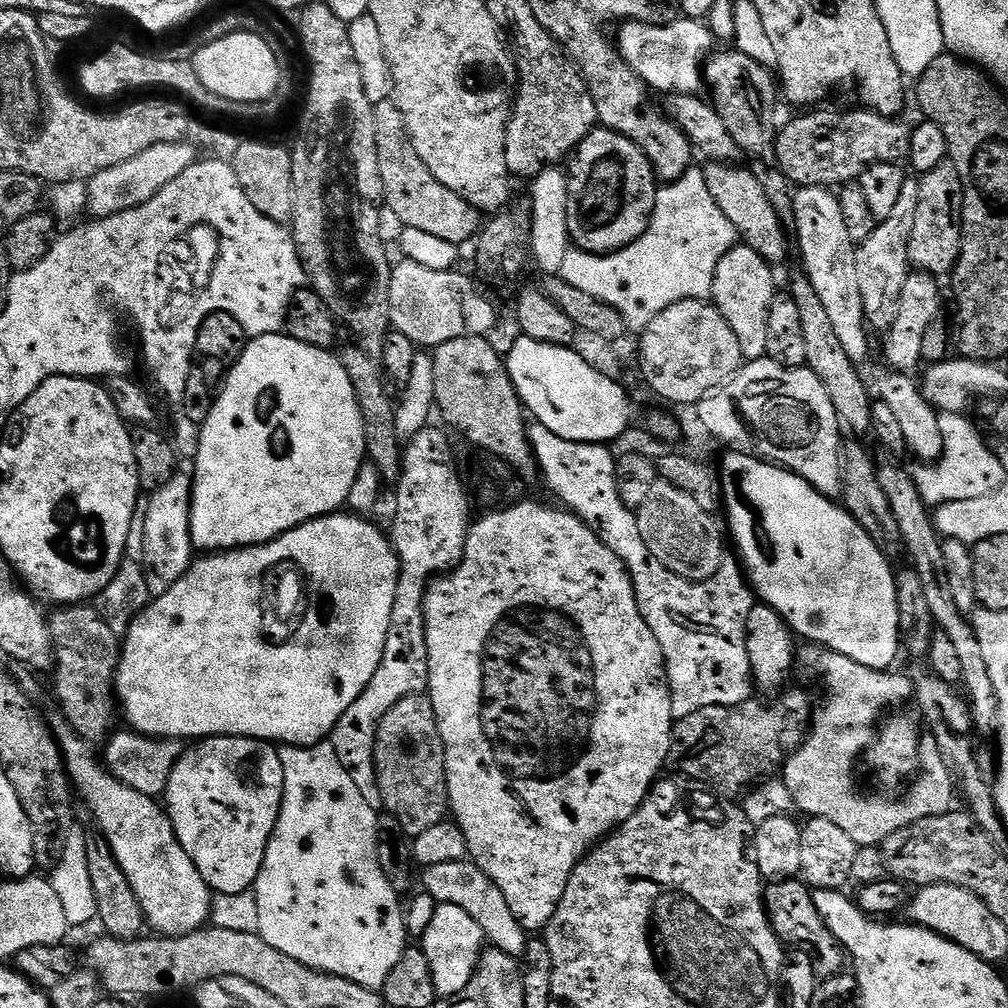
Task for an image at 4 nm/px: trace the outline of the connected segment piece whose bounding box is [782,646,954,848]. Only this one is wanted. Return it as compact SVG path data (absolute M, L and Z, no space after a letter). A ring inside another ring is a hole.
M819 646L807 650L817 674L824 679L828 697L821 704L819 701L807 736L782 765L782 779L793 795L795 807L800 812L804 811L805 817L834 822L838 830L850 834L861 848L883 845L890 834L914 822L922 822L922 818L953 811L954 781L946 762L942 762L938 742L930 734L921 735L918 775L907 785L908 793L901 800L867 796L856 789L856 763L859 760L861 763L868 745L872 743L882 720L880 715L891 704L904 704L913 699L911 679L907 675L899 676L896 670L870 670L870 666L862 666Z

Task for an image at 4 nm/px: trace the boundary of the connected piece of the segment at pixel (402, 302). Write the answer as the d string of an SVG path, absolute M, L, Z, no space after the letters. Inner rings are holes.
M416 260L392 269L391 327L406 334L421 349L435 350L444 342L467 336L487 337L496 324L492 300L464 272L439 272Z

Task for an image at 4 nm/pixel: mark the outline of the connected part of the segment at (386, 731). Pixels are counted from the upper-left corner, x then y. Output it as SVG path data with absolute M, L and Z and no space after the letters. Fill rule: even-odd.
M427 695L402 698L402 702L393 706L386 718L382 718L374 746L374 762L383 811L398 820L405 837L421 836L430 830L430 826L445 823L450 809L444 743L434 706Z

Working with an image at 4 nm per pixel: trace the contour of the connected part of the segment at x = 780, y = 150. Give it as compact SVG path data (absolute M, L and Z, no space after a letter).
M863 106L857 108L857 112L818 110L798 116L779 129L776 137L776 163L790 184L795 187L822 186L832 190L859 181L860 175L870 166L900 162L907 157L912 133L909 125L903 124L903 119L883 116Z

